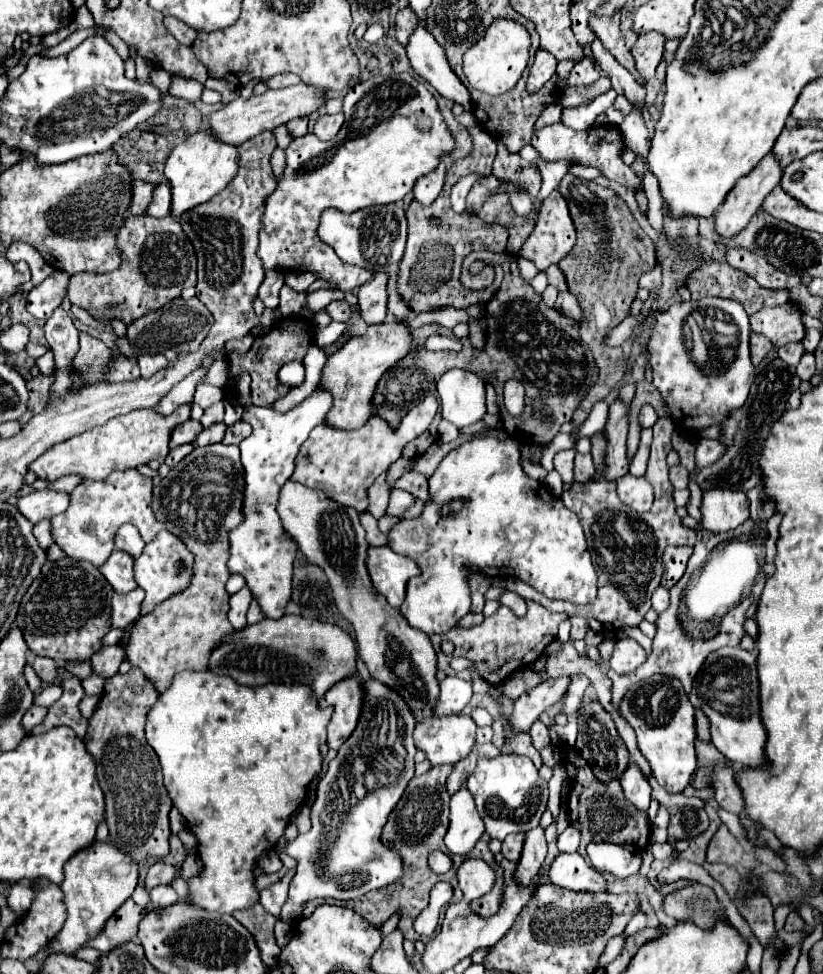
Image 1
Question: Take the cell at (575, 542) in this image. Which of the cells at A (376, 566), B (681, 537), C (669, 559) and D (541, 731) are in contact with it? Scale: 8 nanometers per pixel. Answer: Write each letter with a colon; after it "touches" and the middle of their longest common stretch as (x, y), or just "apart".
A: touches (412, 576)
B: touches (588, 551)
C: apart
D: apart

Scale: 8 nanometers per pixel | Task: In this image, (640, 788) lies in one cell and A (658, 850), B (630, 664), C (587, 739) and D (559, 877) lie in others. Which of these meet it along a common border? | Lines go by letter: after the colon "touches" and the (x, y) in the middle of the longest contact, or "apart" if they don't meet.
A: apart
B: apart
C: touches (625, 769)
D: apart

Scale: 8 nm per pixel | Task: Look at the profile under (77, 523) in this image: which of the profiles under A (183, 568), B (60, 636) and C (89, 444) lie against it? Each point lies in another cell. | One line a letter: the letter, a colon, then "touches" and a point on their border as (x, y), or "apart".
A: touches (156, 536)
B: touches (81, 560)
C: touches (109, 475)

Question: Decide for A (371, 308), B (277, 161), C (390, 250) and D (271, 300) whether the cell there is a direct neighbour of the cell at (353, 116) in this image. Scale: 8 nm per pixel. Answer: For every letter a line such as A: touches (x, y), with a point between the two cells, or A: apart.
A: touches (366, 282)
B: touches (284, 166)
C: touches (347, 214)
D: touches (276, 269)

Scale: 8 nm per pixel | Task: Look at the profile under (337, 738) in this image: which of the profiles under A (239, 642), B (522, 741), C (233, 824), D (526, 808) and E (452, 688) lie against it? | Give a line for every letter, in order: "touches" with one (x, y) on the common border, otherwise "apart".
A: touches (337, 683)
B: apart
C: touches (329, 719)
D: apart
E: apart

